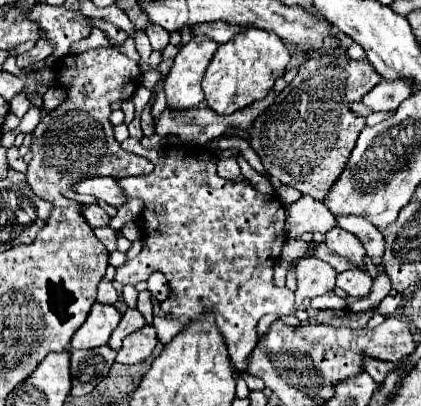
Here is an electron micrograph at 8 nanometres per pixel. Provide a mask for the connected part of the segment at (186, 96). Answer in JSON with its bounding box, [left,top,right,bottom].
[163,39,217,111]

